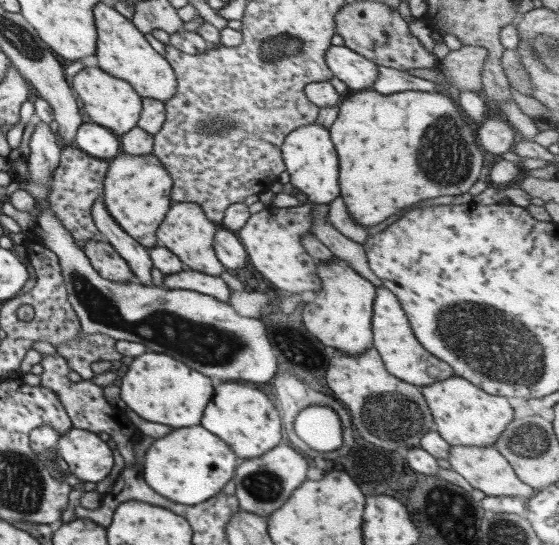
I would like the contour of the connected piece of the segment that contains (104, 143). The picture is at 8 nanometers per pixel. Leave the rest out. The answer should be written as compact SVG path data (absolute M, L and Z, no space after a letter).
M92 121L82 122L77 127L72 145L101 160L105 157L113 158L120 151L119 141L115 135Z

